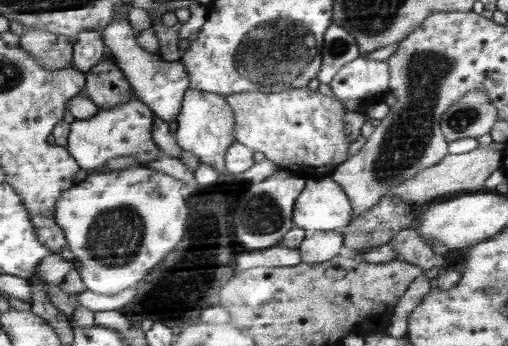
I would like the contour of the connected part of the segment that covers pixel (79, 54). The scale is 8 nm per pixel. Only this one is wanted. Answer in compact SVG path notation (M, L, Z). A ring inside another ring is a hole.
M92 29L82 31L77 36L76 44L72 45L72 67L85 74L95 67L105 51L101 35Z

